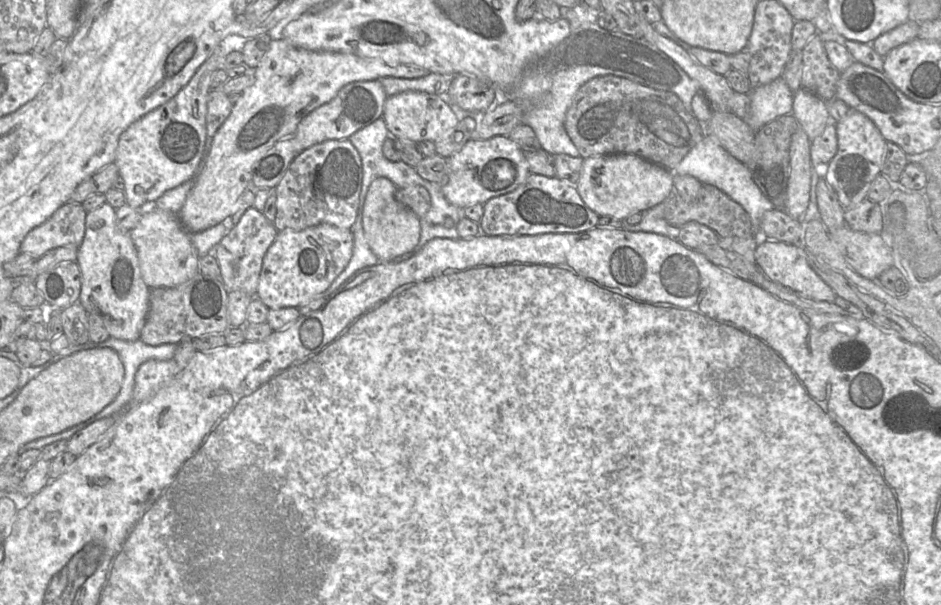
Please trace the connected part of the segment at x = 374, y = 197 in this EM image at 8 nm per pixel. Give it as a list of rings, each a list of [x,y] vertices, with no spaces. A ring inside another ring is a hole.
[[[378,177],[370,184],[364,201],[364,236],[379,262],[389,262],[411,252],[420,239],[420,218],[395,199],[396,190],[396,186],[388,178]]]

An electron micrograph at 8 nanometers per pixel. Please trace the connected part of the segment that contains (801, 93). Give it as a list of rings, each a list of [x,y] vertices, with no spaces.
[[[804,88],[794,93],[792,115],[811,142],[830,122],[827,102]]]

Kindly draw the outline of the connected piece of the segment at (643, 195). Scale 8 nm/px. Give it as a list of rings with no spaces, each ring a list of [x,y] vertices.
[[[612,154],[583,159],[577,191],[585,204],[599,217],[612,216],[620,221],[664,202],[673,190],[673,172],[634,154]]]

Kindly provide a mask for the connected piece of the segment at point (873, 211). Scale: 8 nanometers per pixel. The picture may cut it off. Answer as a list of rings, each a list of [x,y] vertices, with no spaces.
[[[867,198],[853,209],[845,210],[845,224],[854,231],[881,234],[883,217],[878,203]]]

